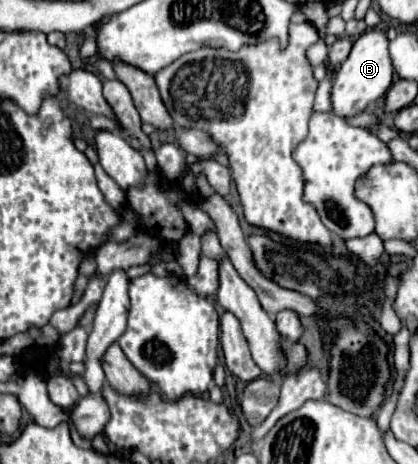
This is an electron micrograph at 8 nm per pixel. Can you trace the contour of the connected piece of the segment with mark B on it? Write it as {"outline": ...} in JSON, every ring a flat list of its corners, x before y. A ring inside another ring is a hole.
{"outline":[[369,30,355,40,349,58,337,68,337,76,333,80,333,88,331,88,333,114,343,118,353,118,389,90,393,66,391,66,387,44,389,44,387,36,379,30]]}

